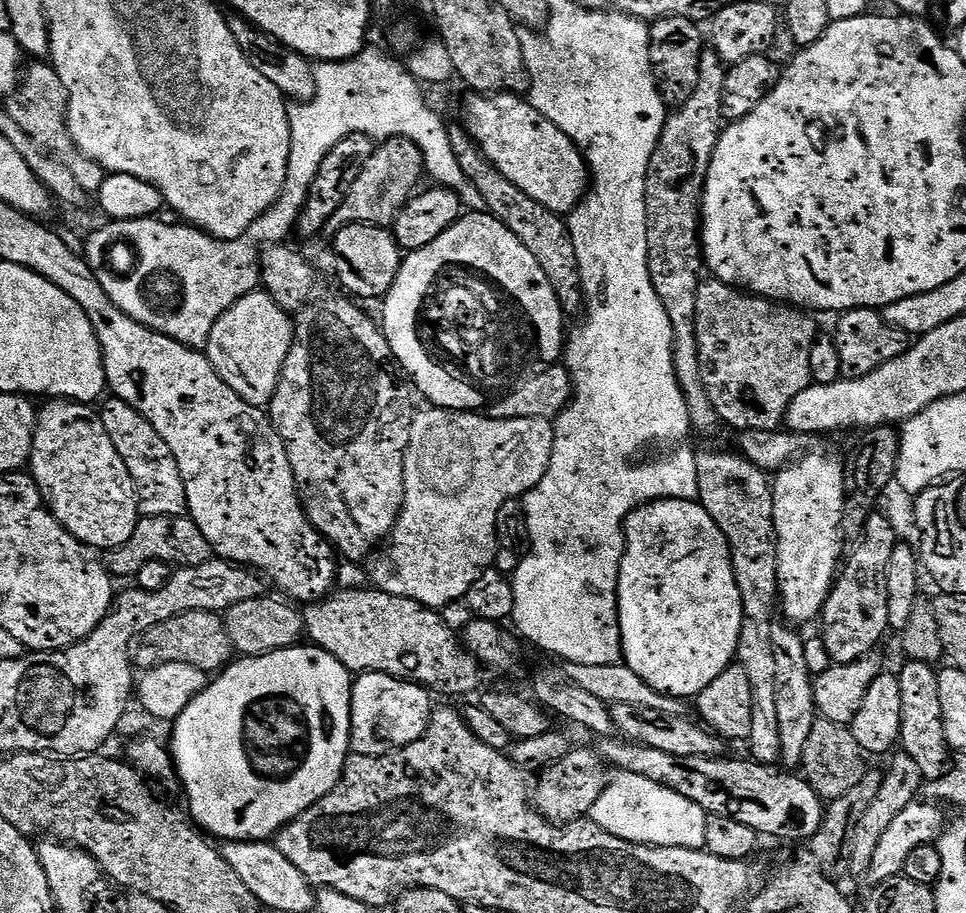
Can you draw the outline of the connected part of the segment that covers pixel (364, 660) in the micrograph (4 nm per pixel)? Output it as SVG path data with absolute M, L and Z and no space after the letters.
M375 587L348 588L345 592L333 591L315 604L303 609L304 630L307 639L315 647L326 650L342 662L353 674L361 672L381 672L397 676L399 680L410 680L413 684L422 684L433 693L444 696L464 696L480 684L482 665L467 648L461 637L452 633L452 628L443 620L441 613L425 604L414 602L410 598L398 598L386 594Z

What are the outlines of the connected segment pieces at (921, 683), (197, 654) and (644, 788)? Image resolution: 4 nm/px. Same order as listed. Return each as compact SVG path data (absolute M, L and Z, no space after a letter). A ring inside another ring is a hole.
M908 660L898 669L898 677L902 694L899 747L910 758L914 758L925 781L942 778L950 767L950 749L946 742L946 730L942 730L942 701L938 698L937 669L926 662Z
M187 612L170 618L145 632L134 648L134 664L140 670L157 668L166 662L186 662L186 666L198 666L198 670L206 674L216 674L227 668L233 659L234 649L230 642L230 634L224 625L224 616L214 612Z
M620 772L616 777L609 779L606 794L600 797L600 803L592 808L591 819L597 821L602 830L613 832L615 836L622 836L625 840L635 844L646 844L653 848L704 848L706 842L706 822L708 813L702 810L690 798L682 798L674 790L662 787L658 782L641 780L638 774Z

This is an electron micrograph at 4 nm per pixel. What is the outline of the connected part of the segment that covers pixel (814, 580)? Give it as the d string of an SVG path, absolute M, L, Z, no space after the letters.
M806 452L799 458L793 459L787 466L779 469L771 481L772 501L774 502L774 530L776 531L776 549L778 550L778 586L780 587L778 604L782 609L783 615L785 612L793 620L789 621L796 626L808 624L815 616L817 619L823 613L824 604L828 601L828 596L832 592L833 583L838 575L838 569L842 564L842 556L840 560L840 536L842 537L842 525L844 522L844 466L841 457L831 456L828 452Z

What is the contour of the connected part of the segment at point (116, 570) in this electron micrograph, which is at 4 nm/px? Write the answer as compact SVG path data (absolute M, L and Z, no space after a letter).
M187 515L183 516L145 516L136 524L130 542L120 548L113 548L107 553L106 563L113 577L128 576L135 578L146 566L146 562L162 562L176 568L202 566L213 559L214 553L206 534Z

